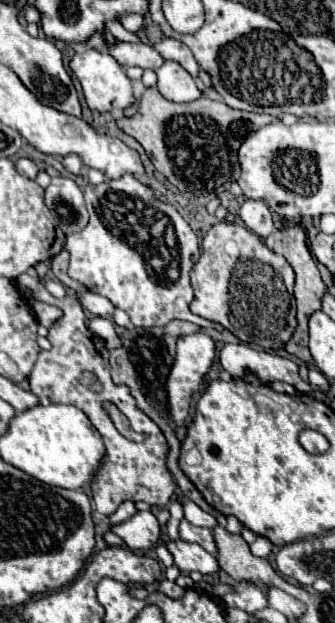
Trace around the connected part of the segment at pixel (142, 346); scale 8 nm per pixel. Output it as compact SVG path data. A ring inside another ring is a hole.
M173 320L169 322L167 326L163 328L129 328L125 330L125 334L121 336L123 340L123 346L121 348L115 348L109 352L109 362L111 362L111 376L113 376L113 382L115 384L125 384L131 388L131 394L133 398L137 400L137 406L163 430L165 438L167 438L167 444L169 444L169 456L167 456L167 466L171 470L171 474L175 476L181 492L185 498L193 500L201 510L213 514L219 522L225 522L225 516L221 512L217 512L213 506L209 506L205 502L205 498L201 496L201 492L191 484L191 480L181 472L181 468L177 466L177 460L179 460L179 440L175 436L175 430L171 426L171 420L167 416L167 408L165 408L165 402L167 402L167 394L165 394L165 378L169 374L169 368L173 364L173 358L175 358L175 340L181 336L181 334L193 334L193 332L199 332L201 328L197 324L191 324L191 322L183 322L183 320Z

